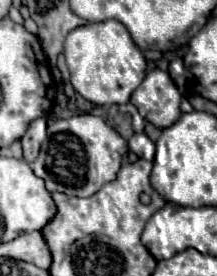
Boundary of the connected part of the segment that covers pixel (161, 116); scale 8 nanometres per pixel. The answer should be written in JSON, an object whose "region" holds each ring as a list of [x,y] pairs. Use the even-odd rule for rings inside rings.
{"region":[[[159,68],[151,70],[141,86],[131,94],[131,104],[147,122],[157,126],[159,130],[169,128],[181,116],[179,102],[179,90],[175,88],[169,74]]]}

